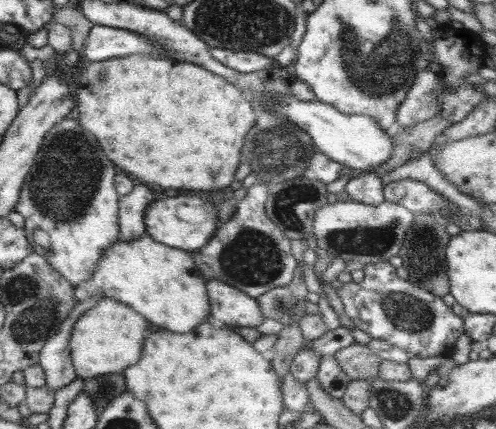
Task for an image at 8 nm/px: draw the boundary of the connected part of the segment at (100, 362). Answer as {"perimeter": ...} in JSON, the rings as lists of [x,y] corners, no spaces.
{"perimeter":[[[109,298],[97,301],[73,323],[71,329],[69,350],[75,374],[86,379],[121,372],[129,364],[135,364],[141,356],[141,344],[147,336],[147,328],[149,322],[124,302]]]}

